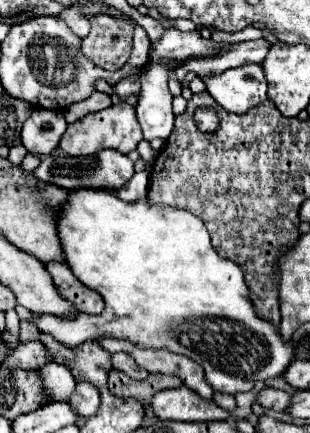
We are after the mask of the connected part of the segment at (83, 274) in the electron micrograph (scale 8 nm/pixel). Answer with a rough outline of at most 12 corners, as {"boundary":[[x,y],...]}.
{"boundary":[[84,188],[56,218],[64,262],[106,306],[34,322],[70,348],[184,354],[214,390],[282,376],[198,216]]}

